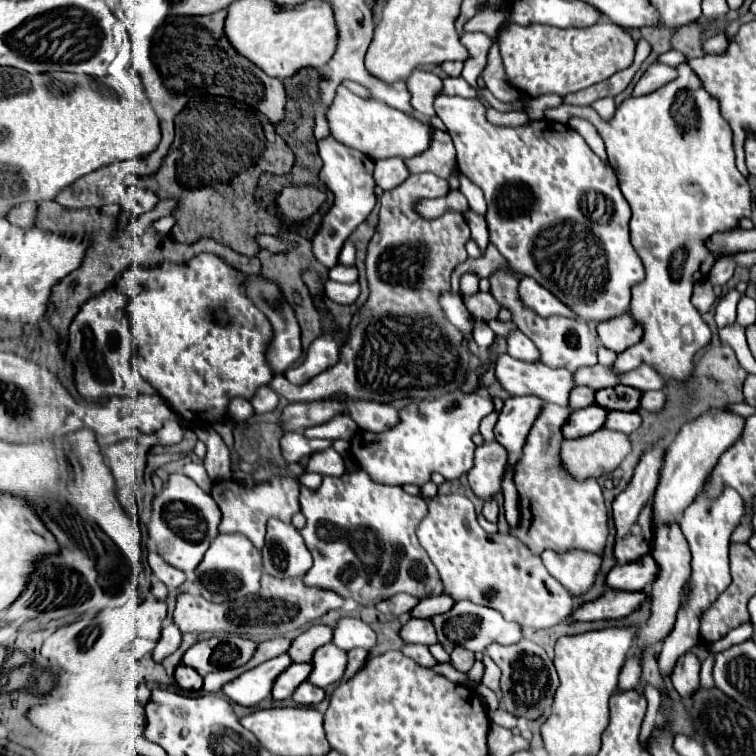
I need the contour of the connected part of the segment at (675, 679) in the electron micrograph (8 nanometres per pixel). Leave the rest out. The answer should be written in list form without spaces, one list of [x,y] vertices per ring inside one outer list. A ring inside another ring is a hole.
[[[685,653],[671,675],[671,683],[681,699],[691,699],[699,689],[699,661],[693,653]]]

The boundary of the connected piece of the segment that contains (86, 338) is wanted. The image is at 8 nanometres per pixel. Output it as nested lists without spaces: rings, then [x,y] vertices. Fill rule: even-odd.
[[[115,287],[105,289],[99,295],[93,295],[79,307],[79,313],[73,317],[69,327],[71,349],[77,357],[75,369],[75,387],[81,395],[89,399],[99,399],[103,395],[129,395],[135,397],[137,393],[153,395],[155,389],[143,381],[143,377],[135,377],[131,371],[131,357],[135,355],[137,341],[131,333],[129,325],[129,299],[125,293],[117,291]]]

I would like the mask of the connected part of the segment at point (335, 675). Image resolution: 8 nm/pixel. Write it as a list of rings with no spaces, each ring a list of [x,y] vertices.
[[[327,643],[325,647],[319,647],[313,653],[311,665],[313,665],[313,671],[307,677],[307,681],[317,687],[327,687],[343,677],[347,667],[347,655],[333,643]]]

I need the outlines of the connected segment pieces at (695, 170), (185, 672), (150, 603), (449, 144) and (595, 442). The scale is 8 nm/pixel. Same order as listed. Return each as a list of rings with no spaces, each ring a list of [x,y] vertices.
[[[681,63],[681,65],[677,65],[677,79],[673,79],[673,81],[669,81],[667,85],[663,85],[661,89],[657,89],[657,91],[653,91],[653,93],[649,93],[649,95],[643,95],[643,97],[635,97],[635,99],[627,99],[625,103],[621,103],[619,107],[617,107],[617,113],[615,113],[615,117],[613,117],[613,121],[603,121],[591,107],[573,107],[573,105],[559,105],[559,107],[555,107],[555,109],[547,109],[547,113],[545,113],[545,117],[547,119],[555,119],[555,121],[563,121],[563,123],[567,123],[571,117],[583,117],[583,119],[587,119],[587,121],[591,121],[595,127],[597,127],[597,131],[599,131],[599,135],[601,135],[601,139],[605,141],[605,147],[607,147],[607,155],[609,155],[609,163],[611,163],[611,167],[615,169],[615,175],[617,175],[617,179],[619,179],[619,187],[621,187],[621,193],[623,193],[623,197],[627,199],[627,203],[631,205],[631,211],[633,211],[633,215],[631,215],[631,223],[629,223],[629,227],[631,227],[631,243],[633,243],[633,247],[635,247],[635,251],[639,253],[639,257],[643,259],[643,265],[645,265],[645,281],[641,283],[641,285],[635,285],[633,287],[633,297],[631,297],[631,305],[629,305],[629,315],[631,315],[631,319],[637,323],[637,325],[641,325],[643,327],[643,337],[641,337],[641,341],[637,343],[637,345],[633,345],[633,347],[629,347],[629,349],[625,349],[625,351],[621,351],[619,355],[617,355],[617,361],[615,361],[615,367],[619,367],[619,369],[637,369],[639,365],[649,365],[649,367],[653,367],[661,377],[663,377],[663,381],[669,381],[669,379],[673,379],[673,381],[677,381],[677,383],[691,383],[693,381],[693,371],[695,371],[695,365],[693,365],[693,357],[695,357],[695,353],[697,351],[701,351],[703,347],[707,347],[709,343],[711,343],[711,329],[709,329],[709,325],[703,321],[703,317],[701,317],[701,313],[691,305],[691,291],[693,291],[693,283],[695,281],[701,281],[701,279],[707,279],[707,275],[709,275],[709,271],[711,271],[711,267],[713,267],[713,259],[709,259],[709,251],[705,251],[705,247],[701,247],[701,243],[709,237],[709,235],[713,235],[713,231],[723,231],[723,229],[729,229],[729,227],[735,227],[737,225],[737,221],[741,219],[741,217],[751,217],[751,211],[749,211],[749,185],[747,185],[747,179],[737,171],[737,167],[735,167],[735,159],[733,159],[733,139],[731,139],[731,127],[725,123],[725,119],[723,119],[723,115],[721,115],[721,109],[719,109],[719,101],[711,95],[711,93],[707,93],[705,91],[705,87],[701,85],[701,79],[697,77],[697,73],[693,73],[693,69],[687,65],[687,63]]]
[[[179,665],[177,669],[175,669],[175,681],[177,681],[177,685],[181,687],[181,689],[185,689],[185,691],[191,691],[191,689],[201,689],[203,687],[203,679],[201,679],[201,675],[197,673],[197,671],[193,671],[191,667],[185,667],[185,665]]]
[[[149,597],[139,605],[139,611],[141,611],[141,615],[137,619],[137,633],[141,637],[157,641],[159,633],[161,633],[161,621],[167,615],[167,605],[163,601]]]
[[[435,129],[431,133],[431,145],[427,151],[410,159],[403,159],[409,173],[435,173],[437,177],[449,179],[457,167],[455,163],[455,147],[447,131]]]
[[[599,429],[587,437],[563,441],[559,461],[565,473],[577,481],[585,481],[617,469],[629,451],[631,445],[627,435]]]

